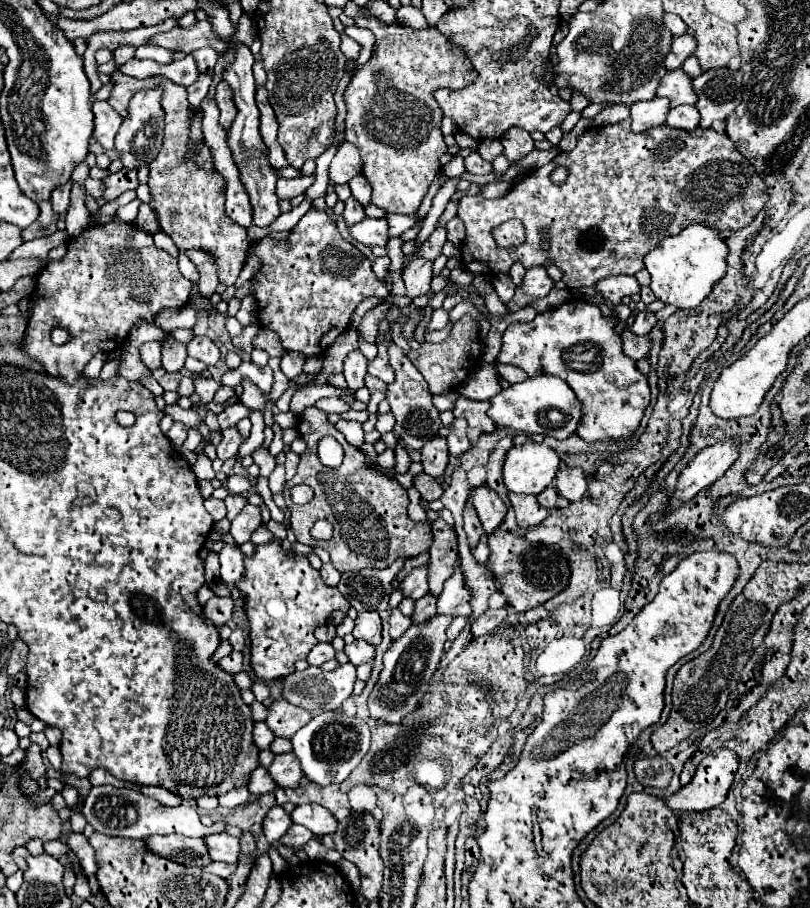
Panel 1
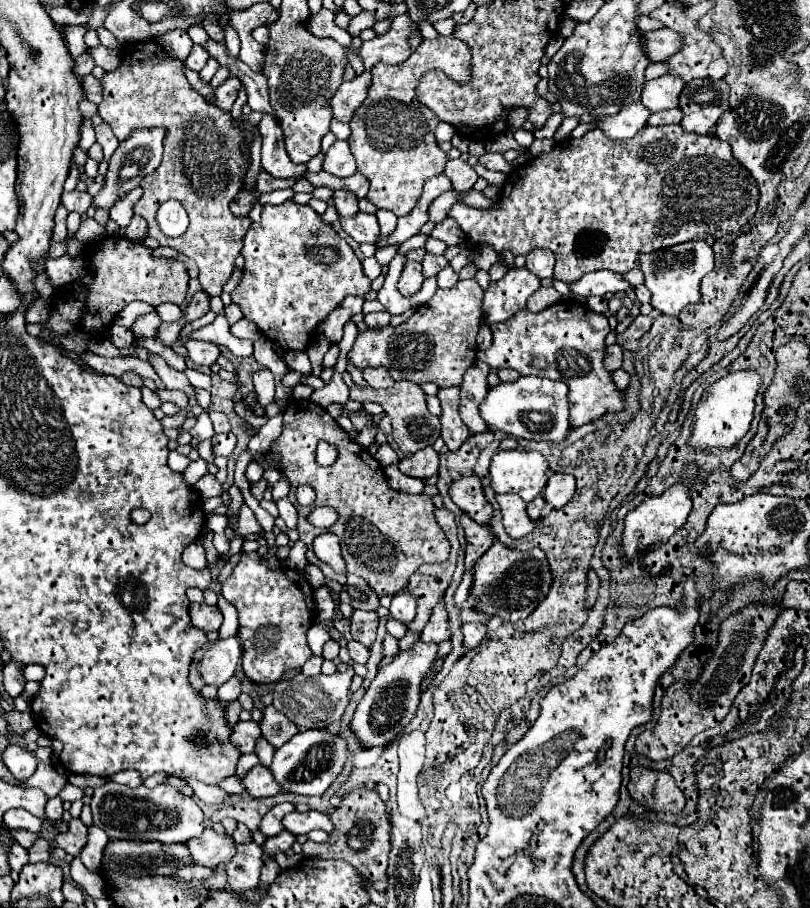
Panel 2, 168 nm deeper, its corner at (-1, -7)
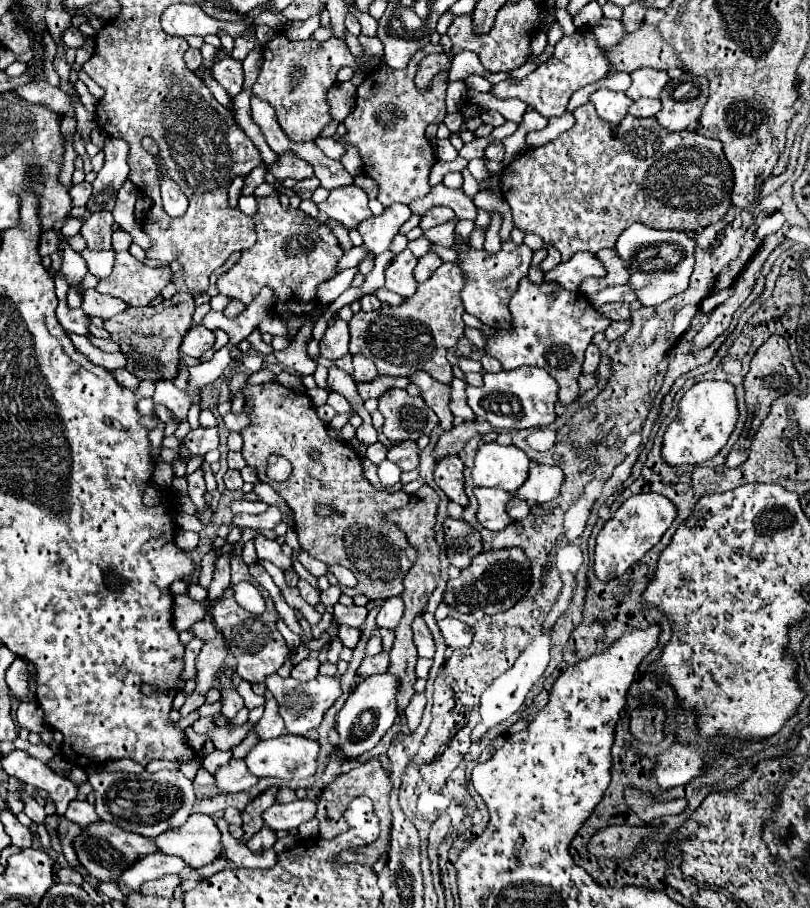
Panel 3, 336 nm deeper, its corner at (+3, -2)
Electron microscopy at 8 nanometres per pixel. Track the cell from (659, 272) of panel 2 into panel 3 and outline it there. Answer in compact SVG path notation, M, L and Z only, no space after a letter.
M637 222L631 224L615 242L615 252L629 264L627 284L635 290L637 300L643 306L657 306L667 298L683 292L689 284L695 262L695 242L679 230L655 230Z

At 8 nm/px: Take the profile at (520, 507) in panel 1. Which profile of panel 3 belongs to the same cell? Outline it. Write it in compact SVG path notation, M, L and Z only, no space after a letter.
M473 488L473 494L479 502L477 522L487 530L503 530L511 520L507 520L505 504L511 498L509 492L497 488Z

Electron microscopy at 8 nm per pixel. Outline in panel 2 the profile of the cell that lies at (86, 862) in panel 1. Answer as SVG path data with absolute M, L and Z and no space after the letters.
M71 819L67 833L59 833L55 839L55 845L65 849L67 853L71 853L73 857L77 857L83 851L83 847L87 845L87 827L83 825L83 821Z

